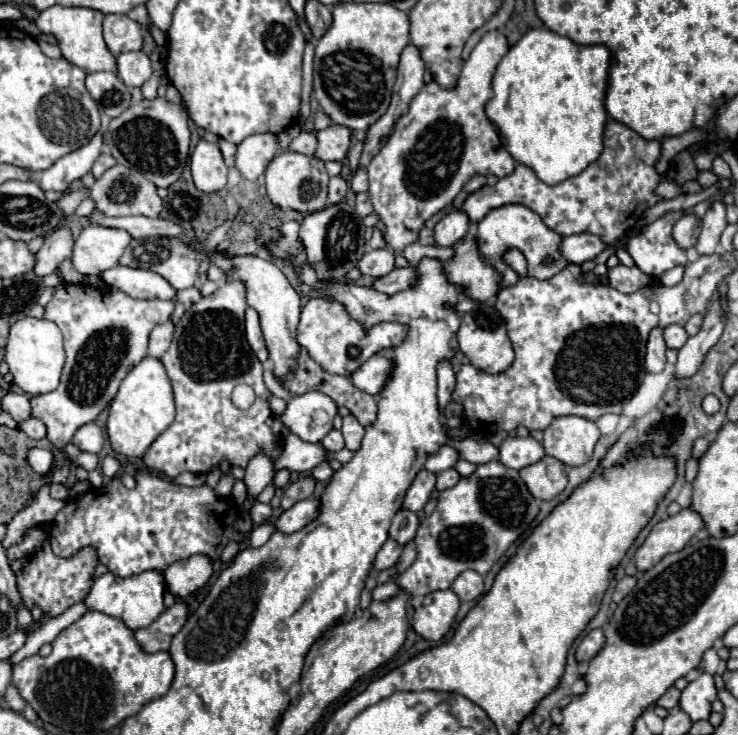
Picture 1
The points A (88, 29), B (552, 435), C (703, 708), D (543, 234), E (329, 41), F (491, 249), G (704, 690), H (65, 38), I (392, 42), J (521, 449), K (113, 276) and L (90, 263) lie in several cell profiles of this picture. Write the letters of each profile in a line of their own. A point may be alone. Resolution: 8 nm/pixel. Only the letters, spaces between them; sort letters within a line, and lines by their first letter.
A H
B
C G
D F
E I
J
K
L

